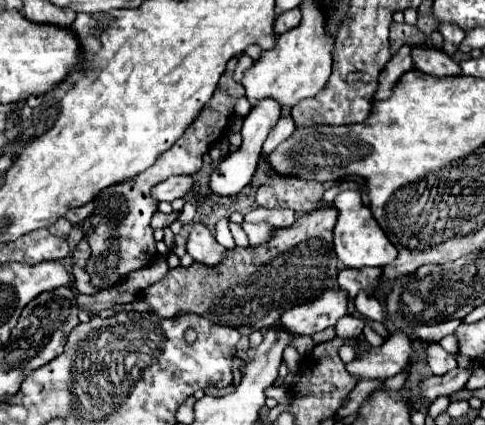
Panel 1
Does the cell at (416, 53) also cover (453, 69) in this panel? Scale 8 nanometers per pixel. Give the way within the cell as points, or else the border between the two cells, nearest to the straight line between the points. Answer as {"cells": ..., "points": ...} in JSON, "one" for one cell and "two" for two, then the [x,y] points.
{"cells":"one","points":[[435,57],[451,65]]}

